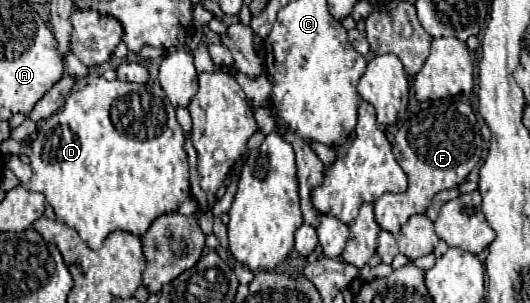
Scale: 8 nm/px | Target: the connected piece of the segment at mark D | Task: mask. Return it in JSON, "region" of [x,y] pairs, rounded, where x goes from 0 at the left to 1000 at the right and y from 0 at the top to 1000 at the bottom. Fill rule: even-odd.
{"region":[[[175,254],[157,294],[138,300],[119,360],[96,380],[70,426],[55,512],[62,584],[47,617],[81,637],[108,723],[138,749],[179,828],[213,762],[240,762],[266,782],[296,716],[334,696],[334,683],[357,650],[357,551],[345,472],[345,426],[334,406],[330,360],[323,333],[315,333],[304,281],[289,267],[262,281]]]}

